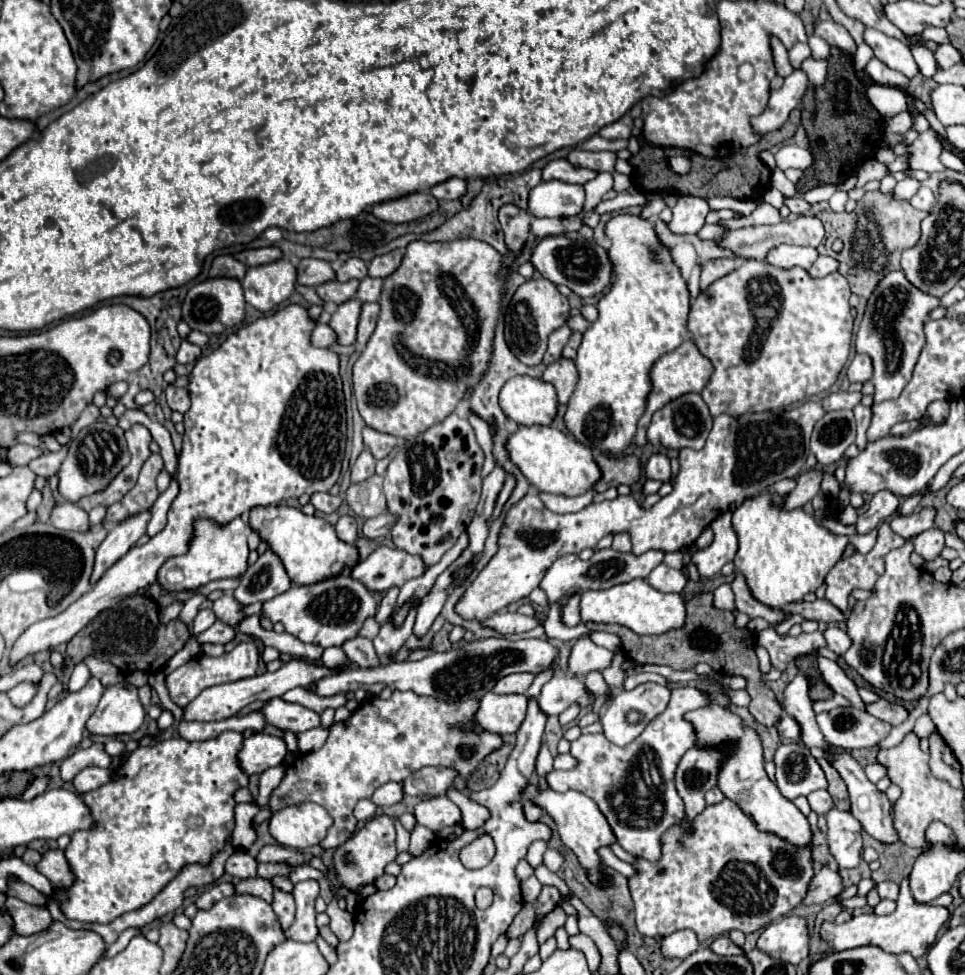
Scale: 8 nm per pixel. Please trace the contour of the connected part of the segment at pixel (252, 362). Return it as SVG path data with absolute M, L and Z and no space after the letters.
M291 304L239 328L229 334L217 350L197 360L189 382L191 408L185 412L183 448L177 464L179 494L171 504L165 530L153 536L147 544L133 546L65 612L29 626L9 650L11 664L29 654L67 644L101 610L113 608L123 598L145 594L149 586L155 584L161 564L171 556L187 552L195 518L213 518L219 524L227 524L255 506L269 506L285 498L299 498L301 494L311 496L315 492L331 490L339 478L345 454L345 400L339 376L339 358L331 350L311 346L309 336L313 328L315 322L307 316L307 310Z

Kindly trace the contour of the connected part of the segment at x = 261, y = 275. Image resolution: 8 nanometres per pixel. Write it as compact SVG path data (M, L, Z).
M281 258L271 264L247 268L241 280L245 300L259 312L269 312L285 302L295 290L295 266Z

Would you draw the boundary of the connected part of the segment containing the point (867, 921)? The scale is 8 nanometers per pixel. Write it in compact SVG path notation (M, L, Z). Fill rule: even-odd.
M903 880L901 884L901 892L897 898L897 910L889 916L877 916L877 914L859 914L853 916L849 922L843 924L835 924L835 922L823 922L819 936L821 940L831 944L833 952L841 952L841 950L851 950L851 948L859 948L859 946L879 946L885 952L891 954L901 954L901 952L909 952L911 956L919 958L923 954L927 954L929 946L935 942L937 932L941 930L941 926L949 920L949 912L947 908L935 908L935 906L927 906L927 904L917 904L913 902L913 896L909 892L907 880Z

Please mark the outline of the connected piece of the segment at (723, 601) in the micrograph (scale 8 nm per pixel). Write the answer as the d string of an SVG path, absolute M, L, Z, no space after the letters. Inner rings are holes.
M721 584L715 590L715 606L721 608L721 610L735 612L735 596L733 596L733 590L731 590L729 584Z

